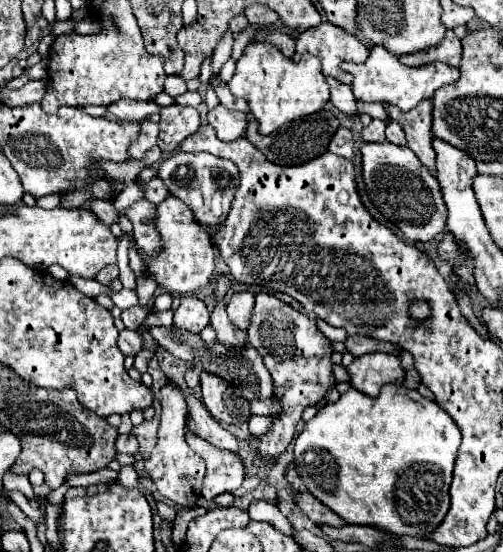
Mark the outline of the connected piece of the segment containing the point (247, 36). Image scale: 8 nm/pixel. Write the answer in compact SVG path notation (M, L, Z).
M249 23L248 27L236 35L232 47L232 55L236 61L242 56L242 53L246 47L250 43L251 37L255 34L255 32L259 29L258 25L254 25Z

